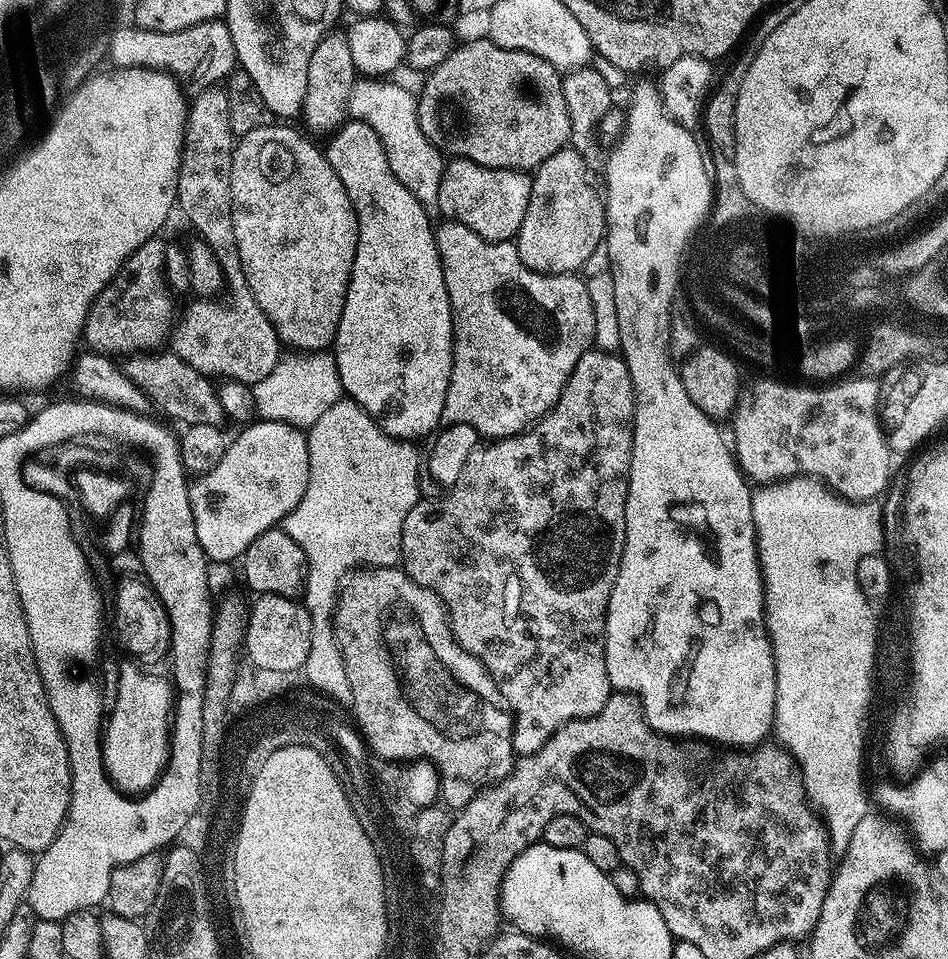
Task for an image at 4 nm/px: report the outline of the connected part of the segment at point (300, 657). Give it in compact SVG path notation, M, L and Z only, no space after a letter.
M260 594L251 602L247 613L247 628L244 632L243 647L246 656L252 659L253 669L295 668L303 669L306 654L310 654L310 638L313 622L299 599L290 596L270 596Z

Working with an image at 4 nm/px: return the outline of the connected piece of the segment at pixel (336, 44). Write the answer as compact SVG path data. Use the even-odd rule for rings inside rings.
M331 30L314 46L310 62L306 66L306 94L302 109L305 120L316 132L331 133L341 127L348 116L348 99L350 90L355 86L358 73L350 54L350 45L343 31Z

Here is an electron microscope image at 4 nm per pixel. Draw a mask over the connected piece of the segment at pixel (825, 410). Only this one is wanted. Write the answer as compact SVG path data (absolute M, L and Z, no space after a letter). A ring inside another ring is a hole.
M876 378L848 379L827 386L808 386L812 388L783 384L780 380L760 380L749 396L741 395L730 423L734 455L745 477L752 482L757 480L757 485L767 486L793 479L797 474L807 474L819 478L837 497L848 502L872 502L875 496L882 495L892 480L894 459L882 423L882 384Z

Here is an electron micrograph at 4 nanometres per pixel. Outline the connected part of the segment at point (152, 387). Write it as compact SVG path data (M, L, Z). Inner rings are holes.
M168 350L151 353L133 353L122 364L122 371L133 384L143 390L153 403L162 404L183 425L221 425L225 419L221 400L215 385L200 372ZM213 384L213 386L211 385Z

